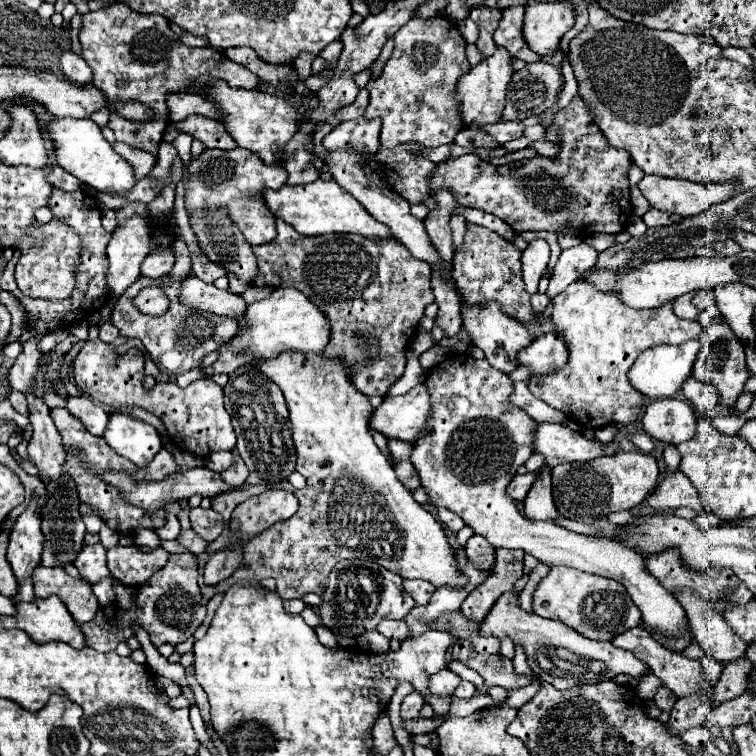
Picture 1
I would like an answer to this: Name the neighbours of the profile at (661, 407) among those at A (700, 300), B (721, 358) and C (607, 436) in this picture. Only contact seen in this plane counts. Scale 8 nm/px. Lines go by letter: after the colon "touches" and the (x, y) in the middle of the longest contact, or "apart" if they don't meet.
A: apart
B: apart
C: apart

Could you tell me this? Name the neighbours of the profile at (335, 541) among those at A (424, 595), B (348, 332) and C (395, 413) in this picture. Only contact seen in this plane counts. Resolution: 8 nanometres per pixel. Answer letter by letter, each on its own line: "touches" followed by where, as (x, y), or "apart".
A: touches (422, 579)
B: touches (347, 372)
C: touches (369, 417)

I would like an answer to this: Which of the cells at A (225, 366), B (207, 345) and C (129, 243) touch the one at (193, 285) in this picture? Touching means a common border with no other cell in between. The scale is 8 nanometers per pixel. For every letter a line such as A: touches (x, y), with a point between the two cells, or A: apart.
A: touches (244, 318)
B: touches (202, 310)
C: apart

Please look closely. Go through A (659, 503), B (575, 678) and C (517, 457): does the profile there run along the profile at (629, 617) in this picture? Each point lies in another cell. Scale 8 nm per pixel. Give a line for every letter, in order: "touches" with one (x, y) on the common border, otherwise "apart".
A: apart
B: touches (570, 627)
C: touches (606, 577)

